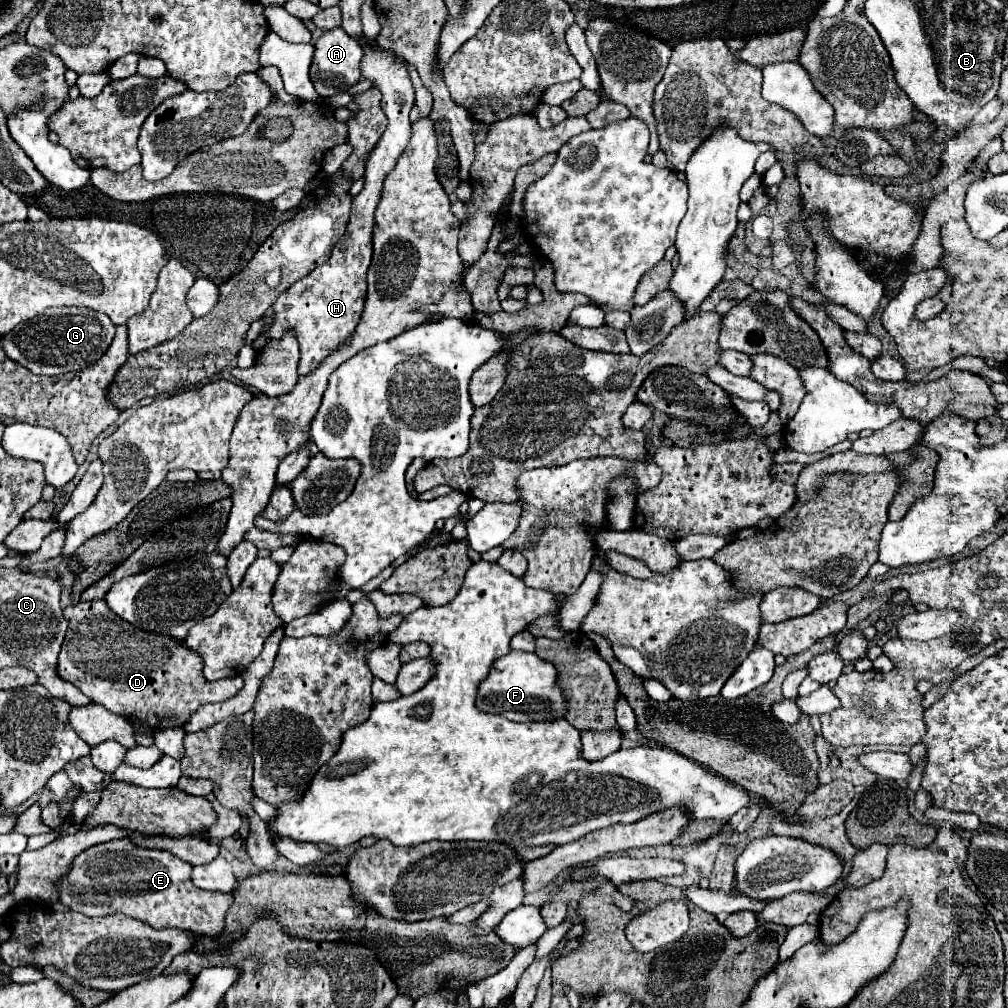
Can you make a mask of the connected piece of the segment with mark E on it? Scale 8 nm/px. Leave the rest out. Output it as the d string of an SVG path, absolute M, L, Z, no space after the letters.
M114 839L82 851L60 883L58 895L72 911L80 911L88 917L124 913L152 927L176 927L220 939L234 893L202 891L194 887L190 873L192 865L168 851L136 847L130 839Z

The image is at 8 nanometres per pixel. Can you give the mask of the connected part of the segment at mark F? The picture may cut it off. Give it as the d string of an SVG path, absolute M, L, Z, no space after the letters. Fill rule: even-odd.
M510 651L508 655L496 659L490 673L478 687L476 707L484 713L502 715L510 721L550 721L564 717L564 697L556 683L556 667L542 661L536 653Z

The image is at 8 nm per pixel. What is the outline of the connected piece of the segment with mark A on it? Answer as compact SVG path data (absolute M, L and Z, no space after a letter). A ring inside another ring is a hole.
M342 27L324 31L322 37L316 41L316 53L310 67L310 77L316 87L316 91L322 97L332 97L336 93L344 93L350 87L354 87L360 79L360 61L362 61L362 47L356 39L352 39Z

